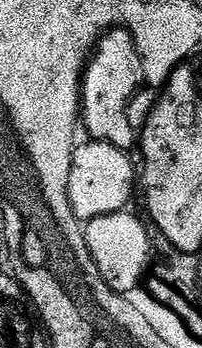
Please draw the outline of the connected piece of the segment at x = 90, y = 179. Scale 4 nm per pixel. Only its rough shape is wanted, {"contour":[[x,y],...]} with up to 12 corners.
{"contour":[[74,129],[67,195],[80,223],[121,212],[137,161]]}

